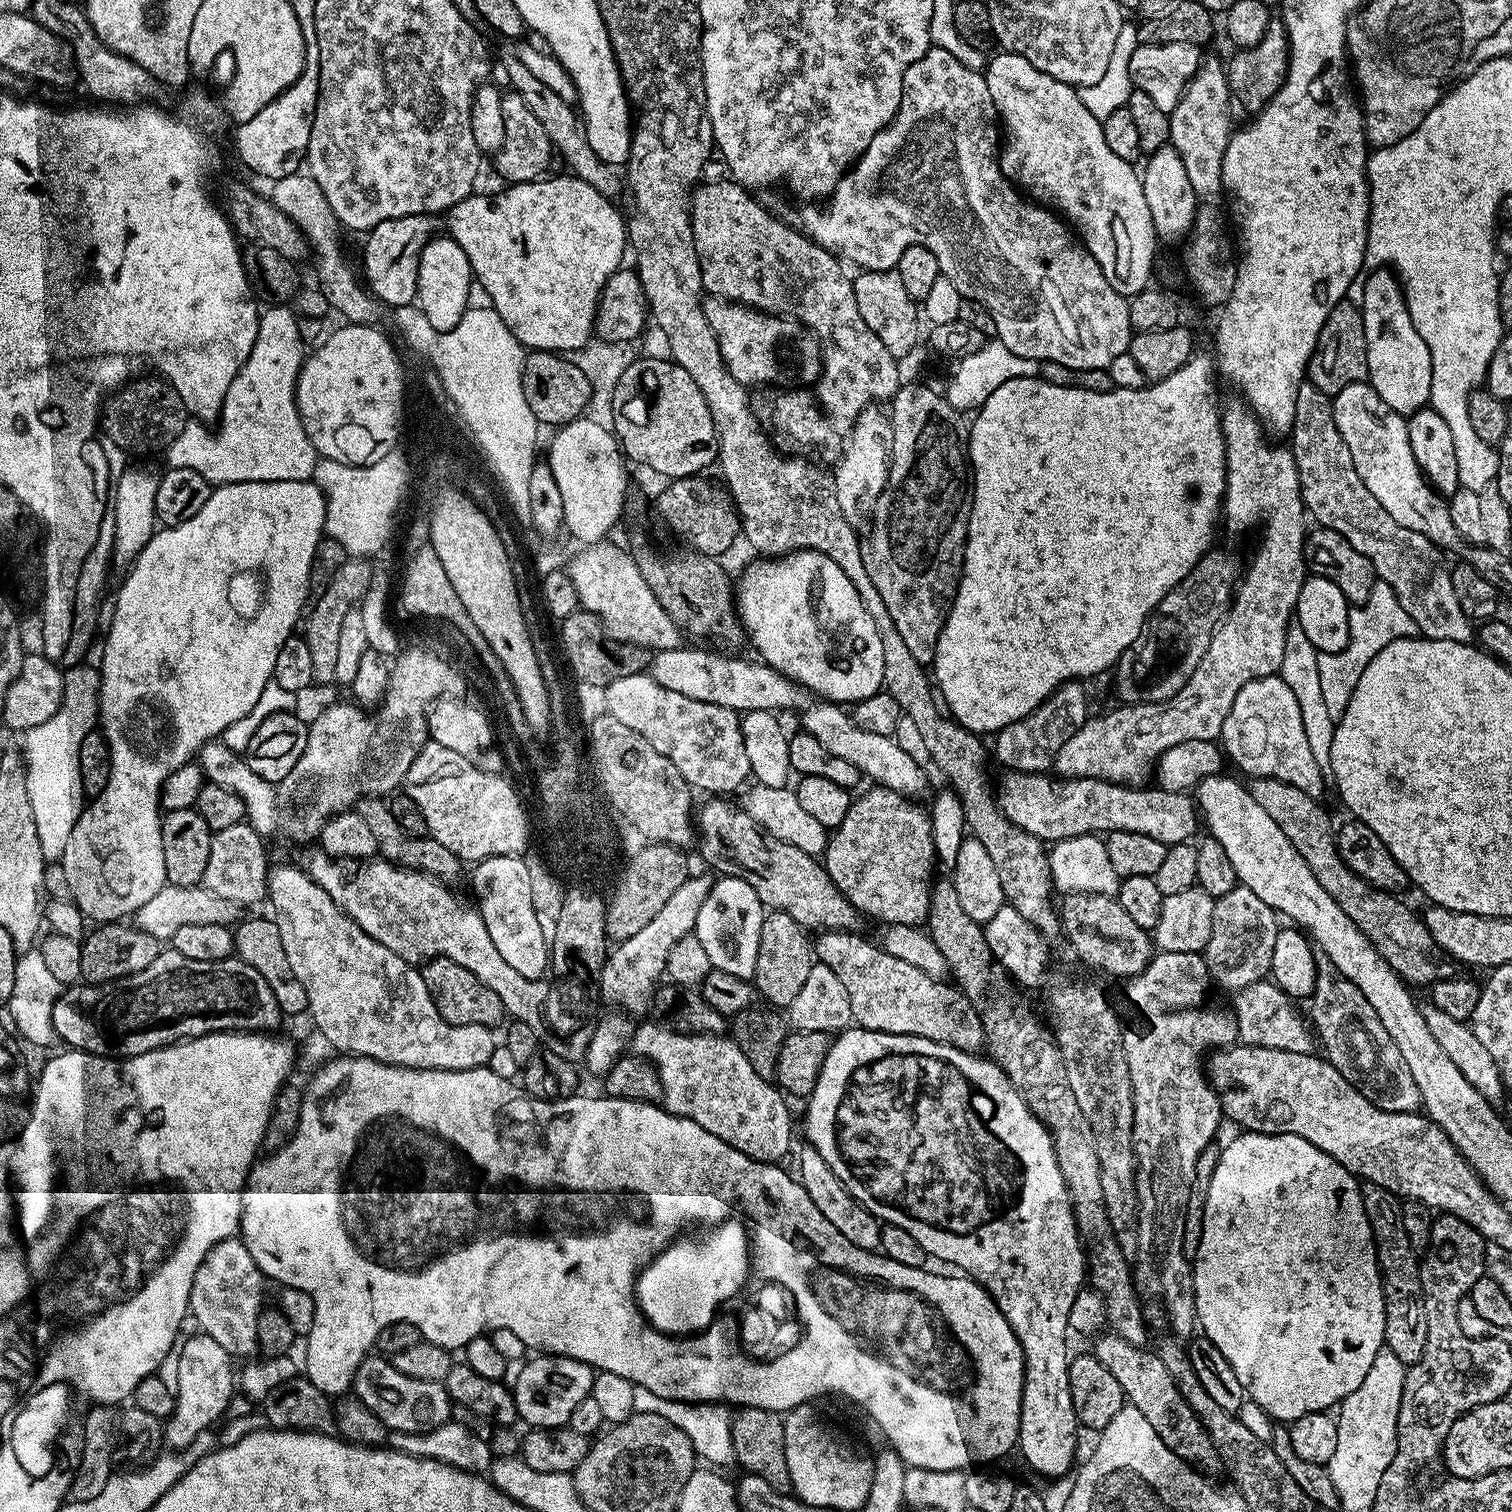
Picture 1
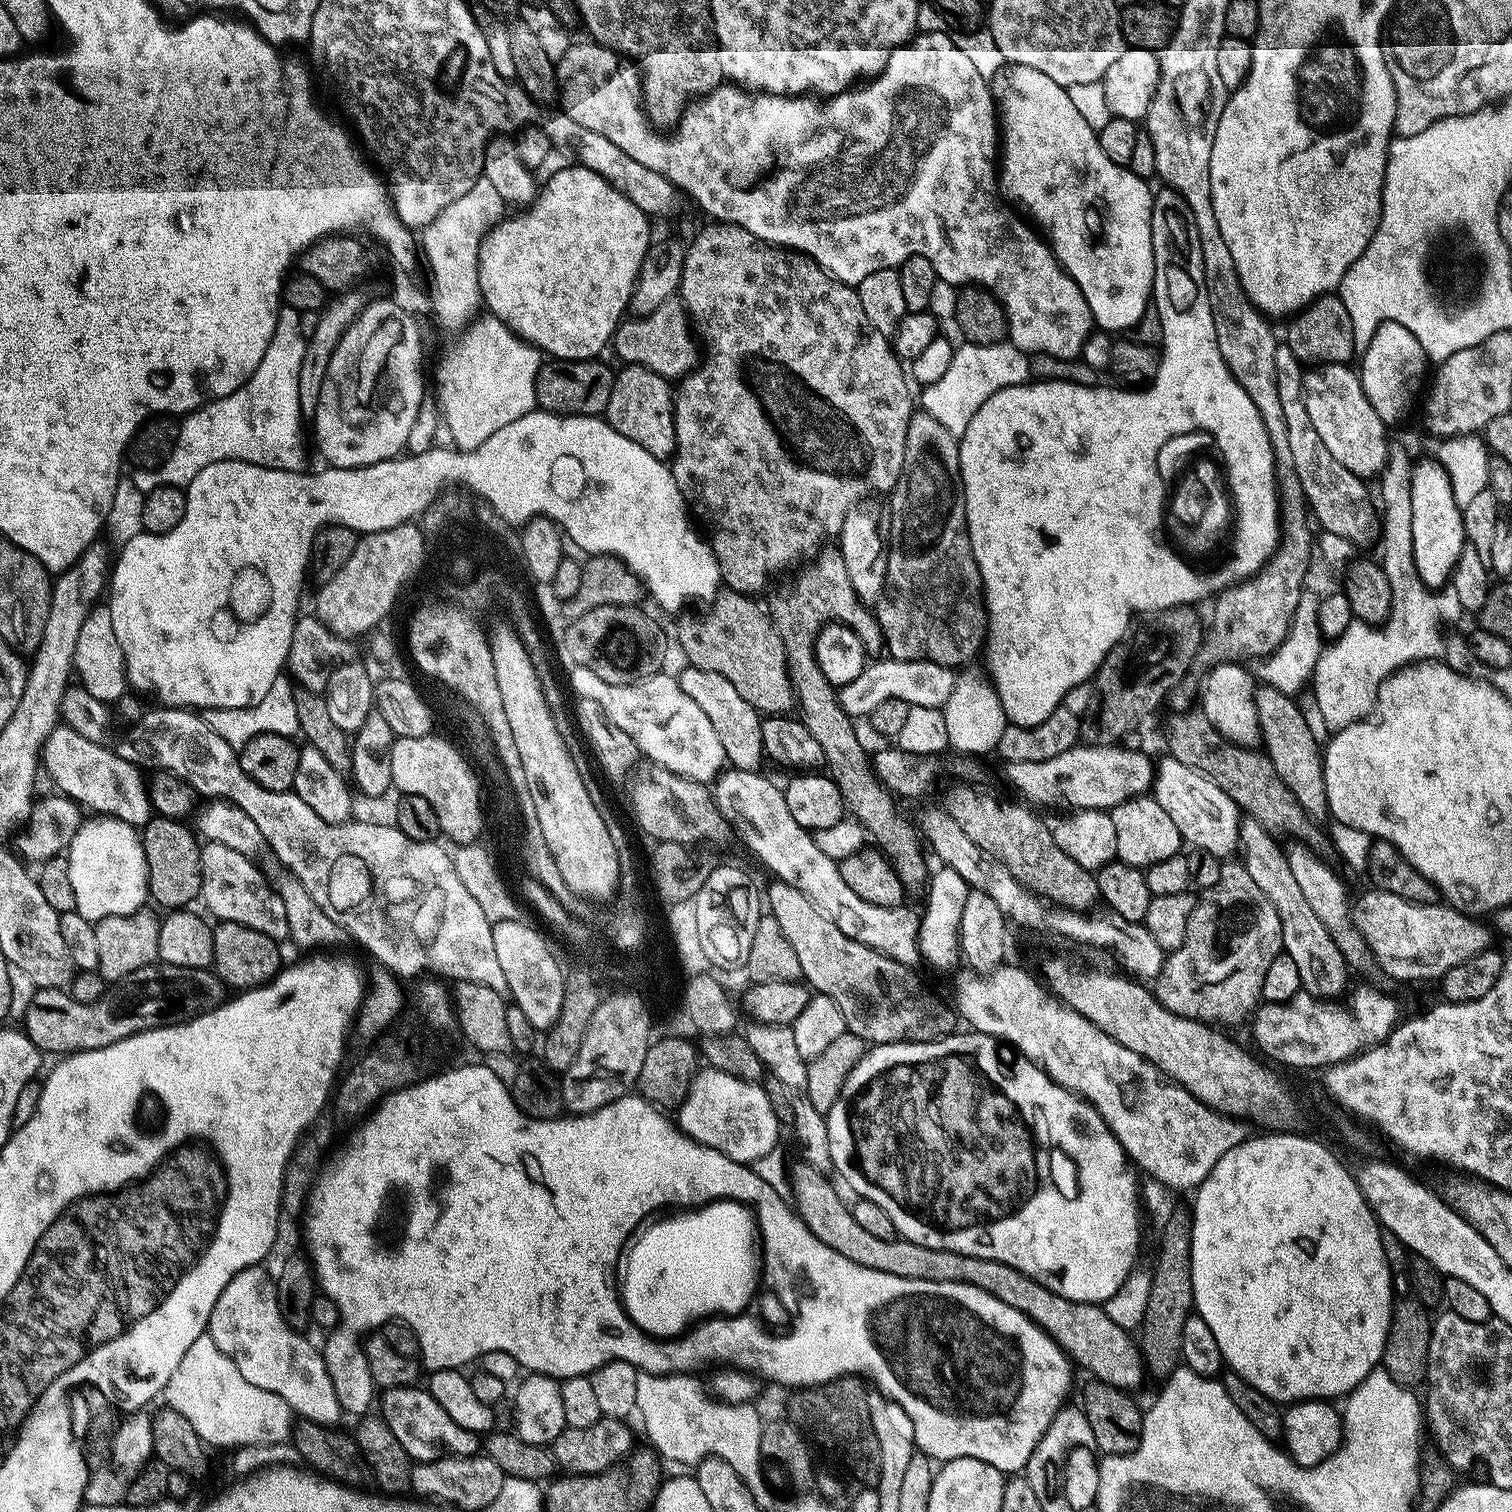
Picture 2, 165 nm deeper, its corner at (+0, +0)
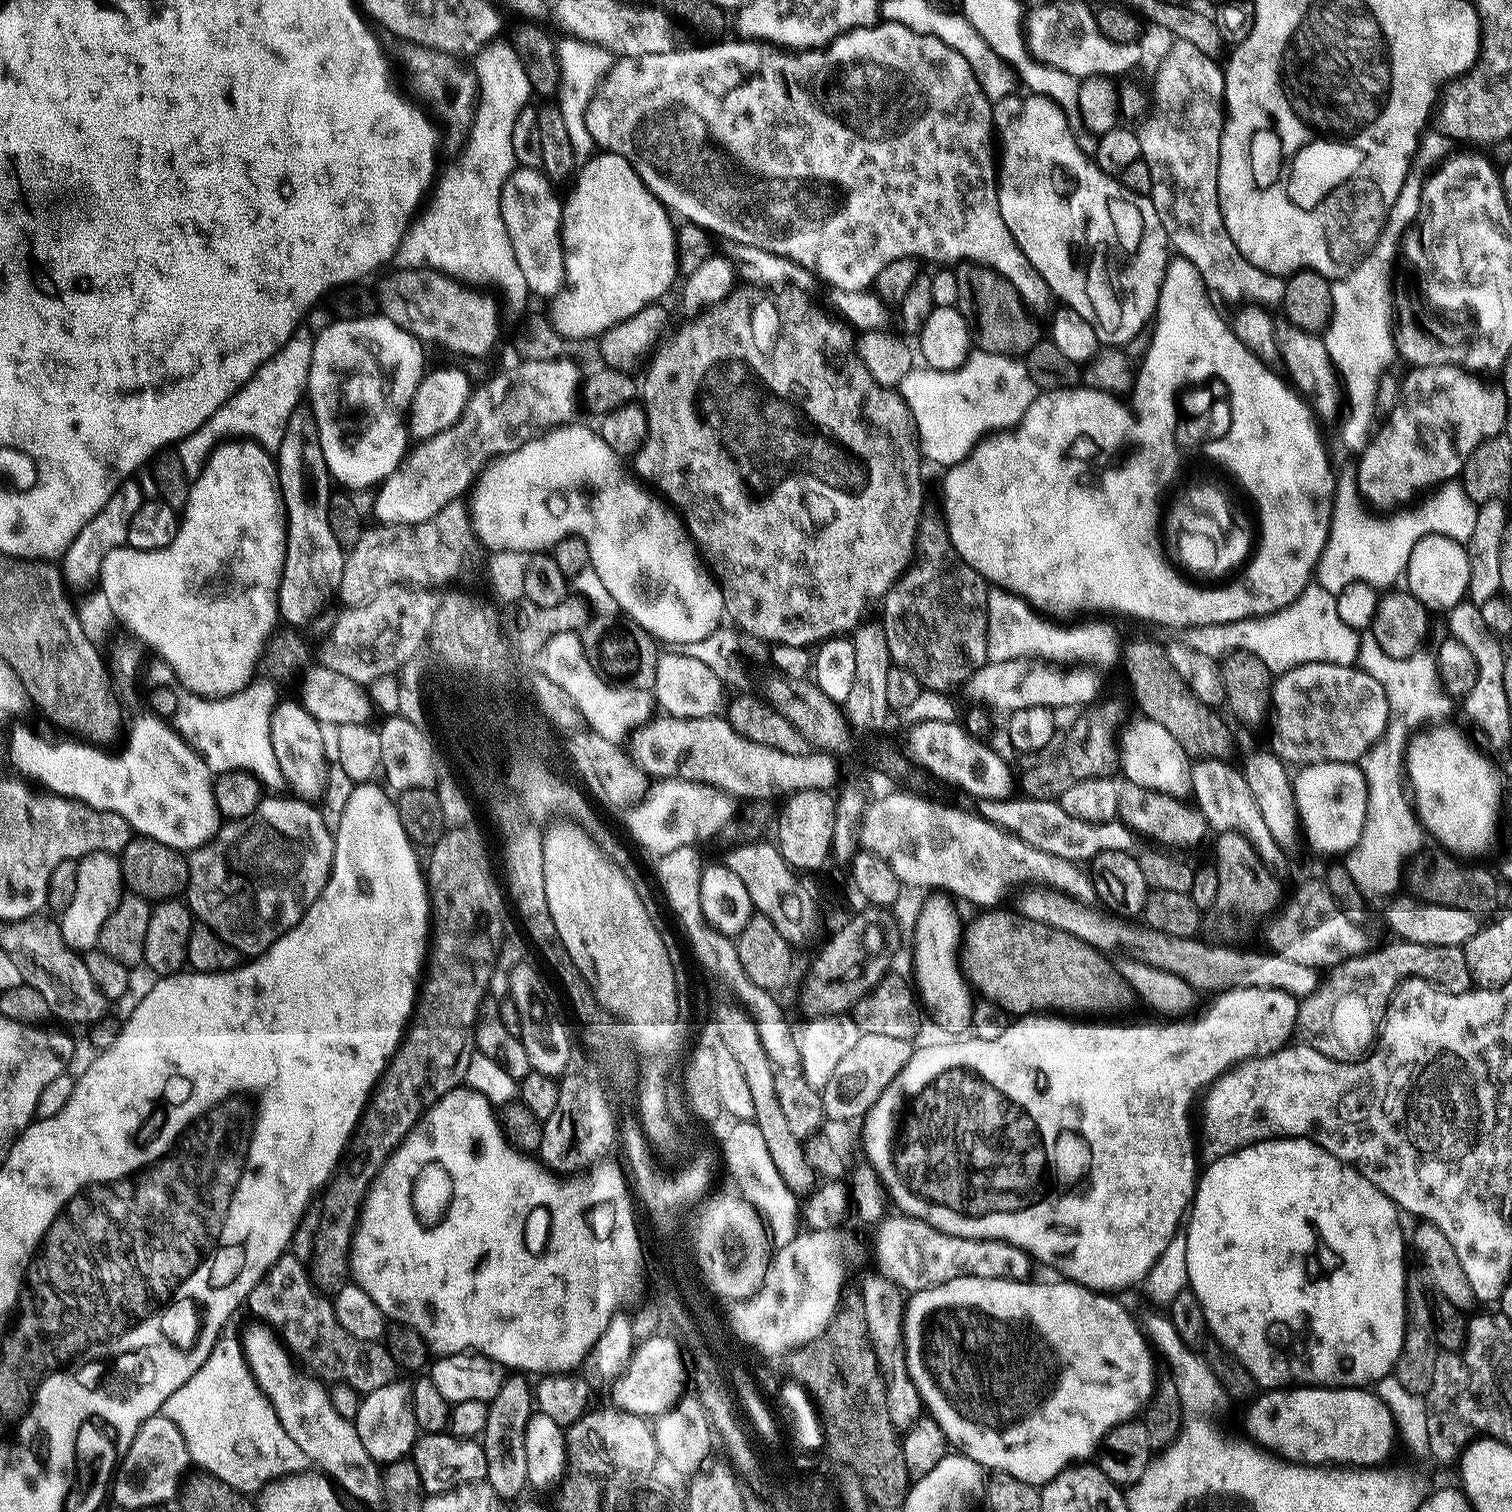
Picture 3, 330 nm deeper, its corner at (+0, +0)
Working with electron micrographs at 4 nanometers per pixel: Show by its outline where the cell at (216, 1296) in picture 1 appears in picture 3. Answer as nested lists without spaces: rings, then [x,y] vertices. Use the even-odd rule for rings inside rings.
[[[259,1323],[250,1325],[242,1335],[244,1358],[257,1386],[273,1404],[283,1429],[329,1480],[341,1489],[344,1487],[356,1500],[377,1503],[384,1495],[382,1468],[366,1454],[355,1423],[334,1410],[329,1389],[315,1375],[299,1372],[297,1361],[284,1341],[267,1323]]]

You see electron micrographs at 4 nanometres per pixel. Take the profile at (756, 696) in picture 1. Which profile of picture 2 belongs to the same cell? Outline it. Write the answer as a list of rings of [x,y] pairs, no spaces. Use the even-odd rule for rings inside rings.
[[[876,658],[865,663],[862,674],[858,674],[854,682],[839,685],[838,703],[840,709],[853,718],[867,718],[880,703],[890,698],[902,698],[902,702],[912,706],[942,709],[954,693],[956,679],[957,673],[953,669],[938,662]]]

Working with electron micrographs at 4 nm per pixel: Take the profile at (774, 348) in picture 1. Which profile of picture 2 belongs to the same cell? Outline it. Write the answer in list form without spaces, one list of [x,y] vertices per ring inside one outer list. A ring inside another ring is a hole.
[[[673,298],[662,302],[654,314],[625,319],[610,344],[613,349],[616,347],[617,358],[624,360],[620,362],[628,366],[637,364],[649,368],[654,370],[654,374],[672,382],[687,376],[697,367],[698,352],[696,356],[696,344],[692,341],[691,331],[689,313],[679,299]]]

